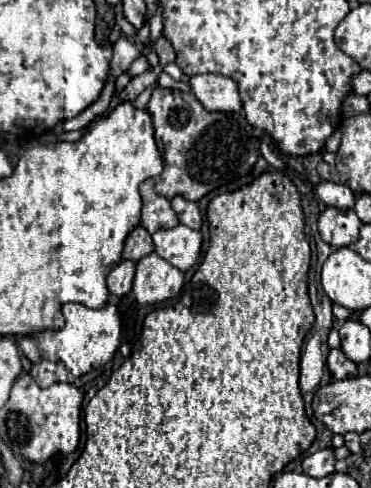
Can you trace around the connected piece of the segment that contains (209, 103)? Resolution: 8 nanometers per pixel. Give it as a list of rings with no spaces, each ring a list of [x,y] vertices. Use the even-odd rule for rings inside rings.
[[[193,75],[189,79],[195,97],[207,111],[241,111],[243,103],[237,83],[225,75]]]

